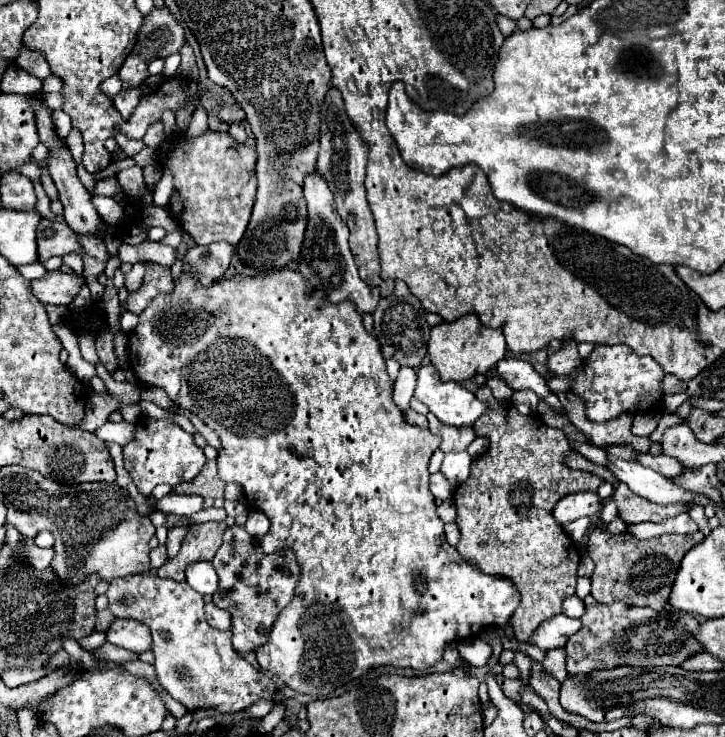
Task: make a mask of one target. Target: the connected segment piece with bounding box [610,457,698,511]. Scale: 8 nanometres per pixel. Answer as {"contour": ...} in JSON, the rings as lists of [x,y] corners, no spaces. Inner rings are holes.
{"contour":[[[610,457],[610,471],[618,477],[618,481],[624,481],[636,495],[642,495],[652,503],[686,503],[688,511],[698,505],[698,495],[694,495],[692,491],[682,491],[682,487],[678,487],[674,481],[658,475],[648,467],[642,467],[640,463],[628,463],[624,459]]]}

